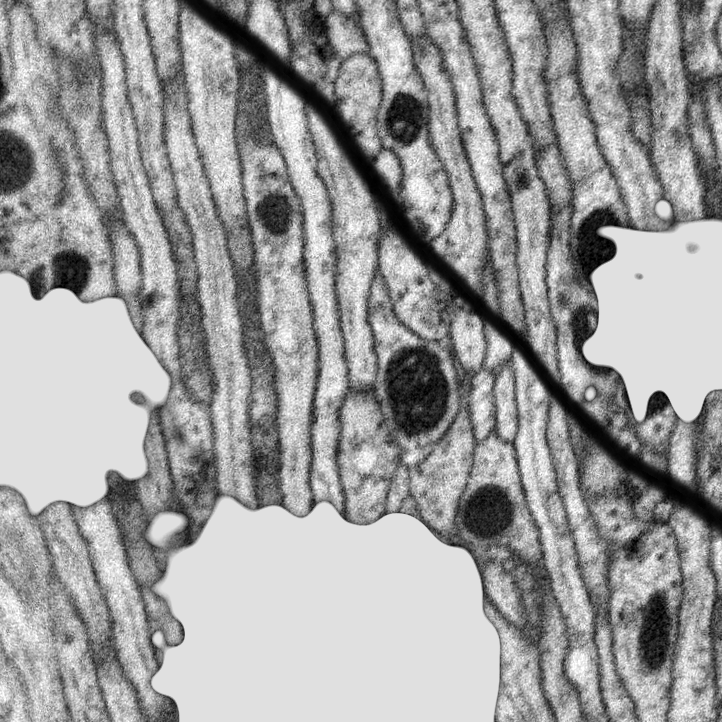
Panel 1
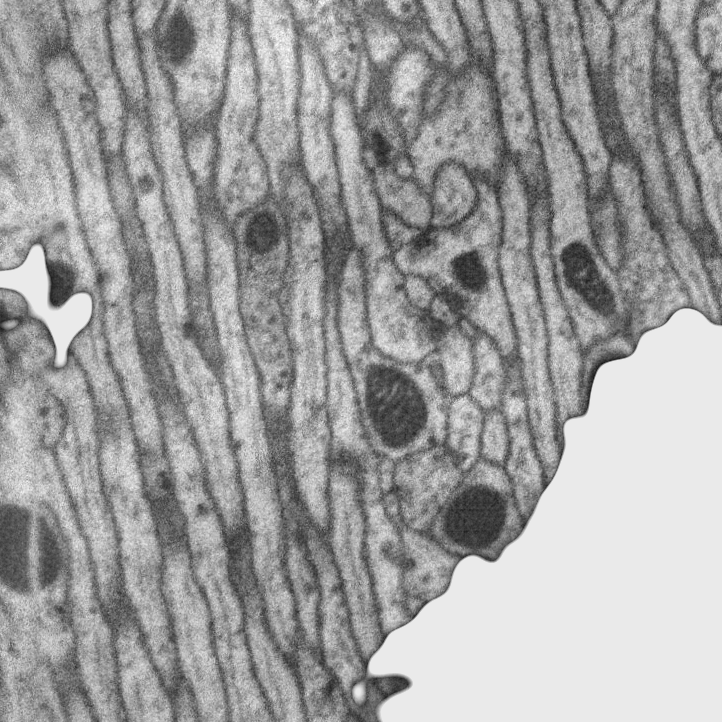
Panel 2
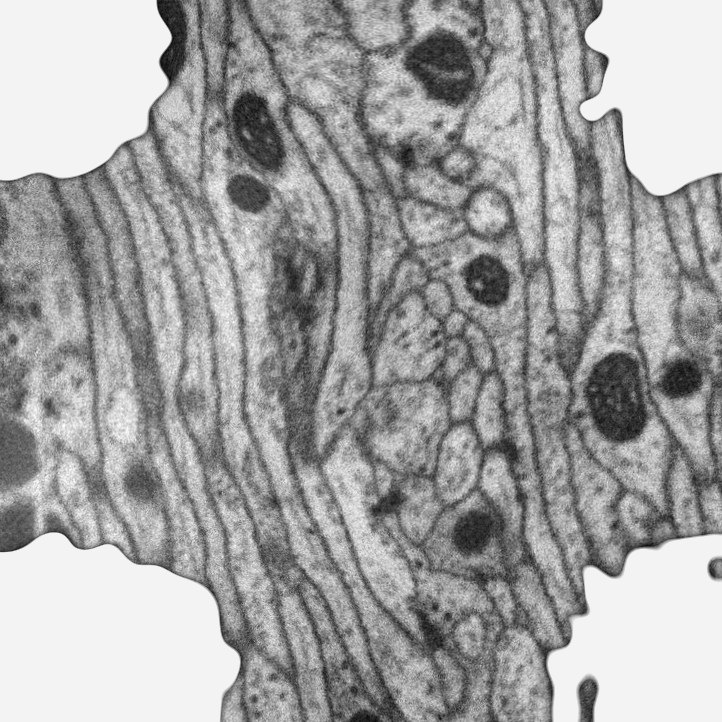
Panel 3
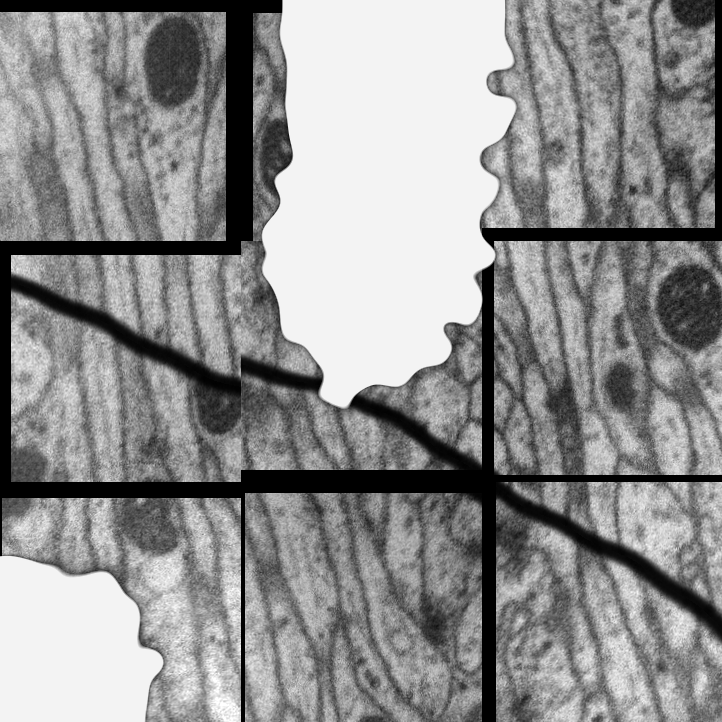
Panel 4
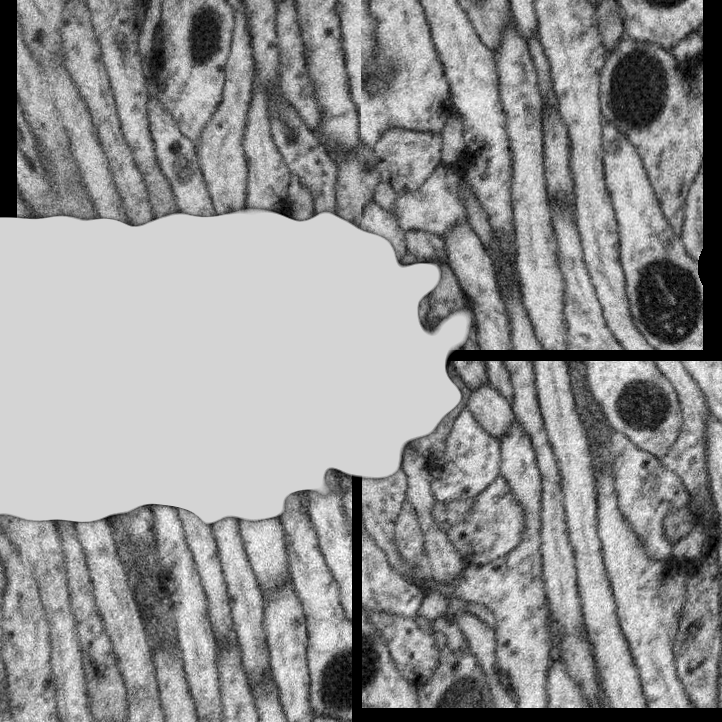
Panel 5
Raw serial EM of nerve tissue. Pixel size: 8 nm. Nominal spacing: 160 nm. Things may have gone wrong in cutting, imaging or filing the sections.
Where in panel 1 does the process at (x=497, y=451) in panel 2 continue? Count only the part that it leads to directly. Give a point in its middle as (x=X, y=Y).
(x=505, y=390)

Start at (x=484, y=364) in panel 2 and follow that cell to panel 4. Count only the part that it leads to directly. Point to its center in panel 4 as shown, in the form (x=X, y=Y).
(x=519, y=432)

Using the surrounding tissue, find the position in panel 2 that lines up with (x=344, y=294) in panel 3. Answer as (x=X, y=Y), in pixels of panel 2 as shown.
(x=326, y=291)

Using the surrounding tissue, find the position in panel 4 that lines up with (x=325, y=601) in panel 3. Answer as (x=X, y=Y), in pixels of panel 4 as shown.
(x=342, y=606)

